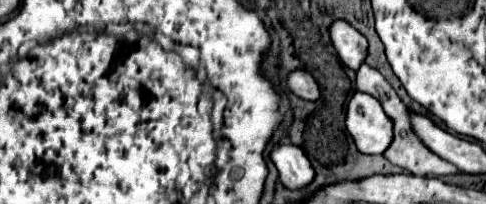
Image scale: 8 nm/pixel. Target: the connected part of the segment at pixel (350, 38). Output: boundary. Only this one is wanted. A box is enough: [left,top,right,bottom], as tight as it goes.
[329,21,367,71]

